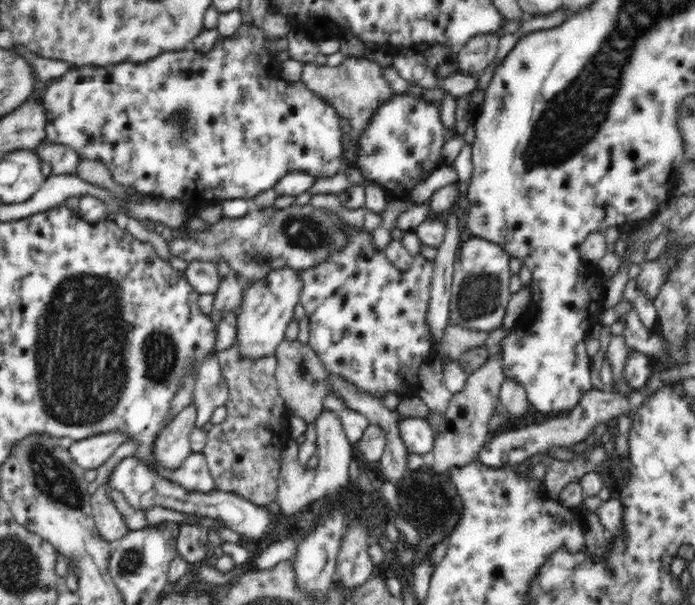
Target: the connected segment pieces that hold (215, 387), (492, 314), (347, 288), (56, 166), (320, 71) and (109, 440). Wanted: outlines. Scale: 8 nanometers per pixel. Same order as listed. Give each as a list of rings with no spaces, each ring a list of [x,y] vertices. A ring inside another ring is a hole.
[[[216,355],[208,356],[204,360],[193,382],[196,428],[202,429],[211,420],[214,411],[226,405],[229,396],[229,386],[224,380]]]
[[[472,237],[460,244],[460,259],[455,262],[449,324],[470,330],[492,331],[502,326],[510,293],[509,269],[511,256],[499,245],[480,237]]]
[[[348,225],[347,232],[350,232],[350,239],[347,240],[347,246],[344,247],[343,249],[340,249],[339,251],[336,251],[335,254],[331,258],[328,258],[326,262],[318,263],[315,264],[314,267],[310,267],[307,269],[302,270],[302,281],[303,281],[303,290],[302,290],[302,295],[300,295],[299,302],[302,304],[305,310],[305,315],[309,317],[309,342],[308,344],[316,351],[316,354],[320,357],[320,360],[327,366],[327,371],[329,374],[332,375],[338,375],[340,378],[344,378],[346,382],[350,382],[354,385],[356,385],[358,391],[360,392],[365,392],[365,394],[370,394],[372,396],[376,396],[378,400],[382,400],[382,397],[386,395],[386,392],[400,392],[400,388],[410,388],[412,384],[416,384],[414,380],[412,380],[412,376],[414,376],[414,372],[416,372],[416,368],[432,354],[432,346],[434,346],[434,342],[430,340],[430,333],[431,329],[428,328],[427,325],[427,310],[428,310],[428,305],[429,305],[429,300],[430,300],[430,287],[432,284],[432,277],[433,277],[433,261],[428,260],[426,257],[423,257],[421,254],[418,254],[413,257],[413,264],[412,266],[406,270],[406,272],[402,272],[398,270],[398,268],[394,267],[392,263],[386,258],[385,252],[380,251],[374,247],[374,241],[372,238],[372,233],[369,233],[368,231],[356,231],[356,228],[354,226]],[[400,364],[406,364],[406,370],[408,372],[412,372],[412,376],[410,376],[410,380],[394,380],[398,374],[396,374],[396,370],[400,370]]]
[[[46,140],[35,148],[37,155],[51,166],[52,175],[74,175],[81,160],[77,152],[60,143],[48,143]]]
[[[348,57],[338,66],[316,65],[314,63],[302,63],[301,80],[308,87],[308,90],[314,91],[320,98],[324,97],[328,103],[336,109],[340,118],[347,118],[351,124],[351,138],[349,139],[349,148],[344,156],[344,163],[340,172],[347,171],[355,166],[357,154],[357,140],[361,132],[368,124],[369,118],[375,113],[375,110],[395,92],[390,89],[388,81],[382,77],[382,69],[378,63],[370,62],[367,59],[358,57]]]
[[[114,430],[114,432],[73,441],[68,450],[76,464],[87,471],[102,466],[124,442],[126,442],[126,436]]]

